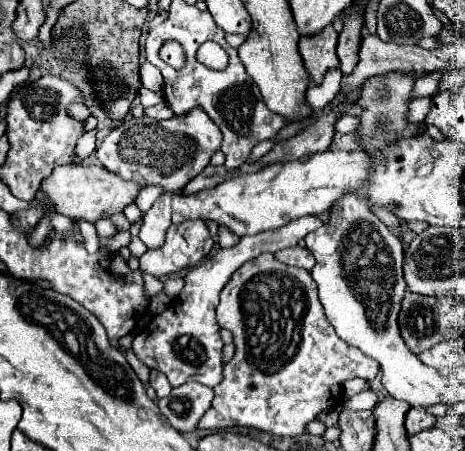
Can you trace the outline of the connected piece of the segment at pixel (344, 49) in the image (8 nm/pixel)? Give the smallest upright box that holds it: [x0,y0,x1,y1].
[337,17,363,75]

